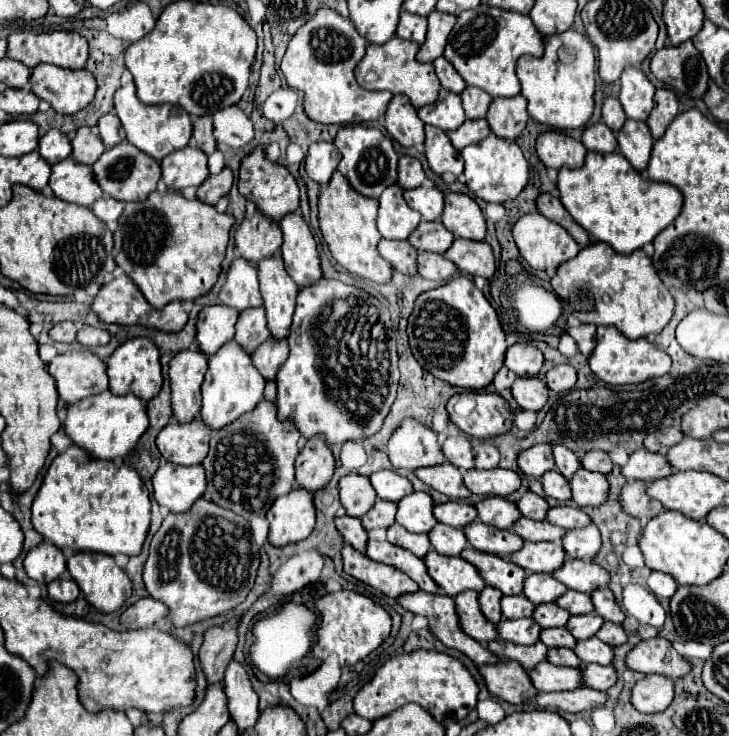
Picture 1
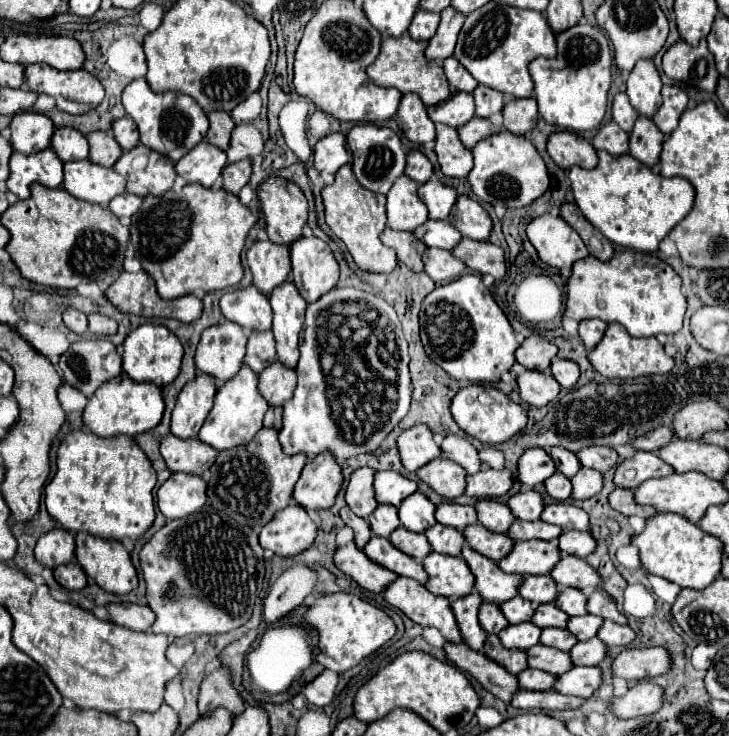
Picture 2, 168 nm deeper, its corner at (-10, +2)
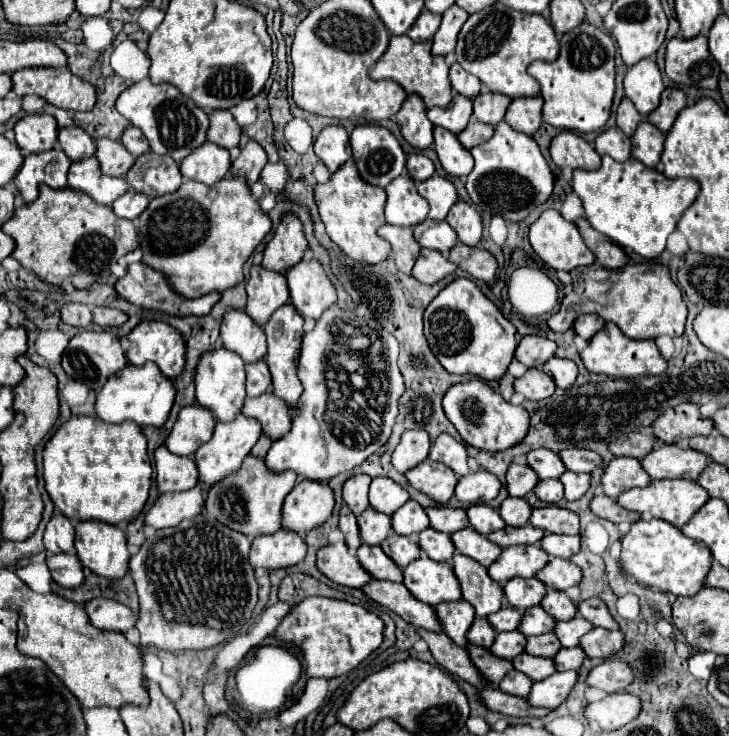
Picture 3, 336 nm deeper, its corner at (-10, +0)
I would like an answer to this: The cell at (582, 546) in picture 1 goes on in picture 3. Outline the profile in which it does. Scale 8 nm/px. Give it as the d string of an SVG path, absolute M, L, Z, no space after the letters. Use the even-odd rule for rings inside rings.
M544 534L540 540L542 550L548 556L570 558L580 552L580 536L560 536L560 534Z

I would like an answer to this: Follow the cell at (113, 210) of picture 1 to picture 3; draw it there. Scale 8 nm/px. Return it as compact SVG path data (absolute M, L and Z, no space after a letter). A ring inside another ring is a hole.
M128 186L126 194L120 196L114 204L112 204L112 210L118 218L126 218L126 220L134 220L142 214L142 210L148 206L150 198L136 192L132 186Z

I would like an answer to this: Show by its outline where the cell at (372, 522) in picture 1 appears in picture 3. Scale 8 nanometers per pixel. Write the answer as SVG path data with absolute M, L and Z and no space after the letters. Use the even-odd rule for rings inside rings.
M366 508L364 514L358 516L358 526L360 526L360 538L364 544L380 544L388 532L392 530L392 520L390 516L384 516L382 512L376 512L374 508Z

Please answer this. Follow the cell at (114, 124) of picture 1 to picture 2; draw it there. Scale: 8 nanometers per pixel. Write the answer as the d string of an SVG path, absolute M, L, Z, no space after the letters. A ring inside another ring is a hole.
M124 116L124 118L116 120L116 124L112 124L112 130L114 130L114 138L122 146L122 150L132 150L138 144L138 128L132 118Z

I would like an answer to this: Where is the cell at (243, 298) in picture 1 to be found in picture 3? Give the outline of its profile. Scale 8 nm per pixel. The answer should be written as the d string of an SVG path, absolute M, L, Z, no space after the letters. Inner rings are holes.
M230 310L224 316L220 328L222 346L234 354L240 354L244 364L258 362L266 356L266 336L252 318L242 310Z

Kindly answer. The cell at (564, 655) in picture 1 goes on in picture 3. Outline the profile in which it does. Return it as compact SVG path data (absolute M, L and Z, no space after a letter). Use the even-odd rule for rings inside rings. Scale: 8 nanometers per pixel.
M518 654L514 660L512 660L512 666L526 674L530 680L538 682L538 680L544 680L548 678L550 674L554 674L554 664L550 658L536 658L536 656L530 656L530 654Z

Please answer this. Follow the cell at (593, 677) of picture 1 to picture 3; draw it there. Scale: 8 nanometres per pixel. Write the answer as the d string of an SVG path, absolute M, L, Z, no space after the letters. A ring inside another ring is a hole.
M568 670L568 672L556 672L540 682L534 682L530 694L526 696L528 704L532 704L536 708L554 710L556 706L560 706L566 700L568 692L576 684L576 676L578 676L576 672Z

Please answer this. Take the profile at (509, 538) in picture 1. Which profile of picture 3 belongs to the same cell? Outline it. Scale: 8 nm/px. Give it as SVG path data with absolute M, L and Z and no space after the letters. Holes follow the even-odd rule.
M464 528L464 530L458 530L452 534L452 542L454 542L454 548L456 552L464 554L464 556L470 556L472 560L480 562L482 566L490 566L498 556L500 556L500 548L496 544L492 544L486 536L478 534L476 530L472 528Z

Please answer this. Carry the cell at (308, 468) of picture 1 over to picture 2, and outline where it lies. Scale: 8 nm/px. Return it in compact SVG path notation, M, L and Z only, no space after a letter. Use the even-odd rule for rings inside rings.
M330 452L314 456L302 470L294 488L294 500L306 510L330 508L342 488L342 480L342 466L336 462L336 456Z

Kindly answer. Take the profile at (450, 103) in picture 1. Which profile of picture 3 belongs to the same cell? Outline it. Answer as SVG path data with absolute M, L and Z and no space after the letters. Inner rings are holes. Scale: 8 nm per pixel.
M456 94L450 102L450 106L446 108L430 108L428 110L428 118L432 124L436 126L444 126L446 130L450 130L452 134L460 134L472 116L472 100L464 98L460 94Z

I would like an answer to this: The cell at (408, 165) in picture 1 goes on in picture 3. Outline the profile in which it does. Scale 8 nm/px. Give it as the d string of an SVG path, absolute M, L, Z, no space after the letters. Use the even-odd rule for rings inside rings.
M410 154L408 160L406 160L406 168L408 168L408 174L416 180L416 182L422 182L422 180L428 180L432 174L434 174L434 164L428 156L424 154Z

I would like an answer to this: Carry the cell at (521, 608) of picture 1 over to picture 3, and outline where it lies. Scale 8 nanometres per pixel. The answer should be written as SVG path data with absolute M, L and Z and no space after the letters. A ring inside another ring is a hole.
M504 606L504 608L500 608L498 612L486 616L488 624L490 624L496 632L516 630L518 624L520 624L520 618L522 618L522 614L520 614L518 610L514 610L514 608L510 608L510 606Z

